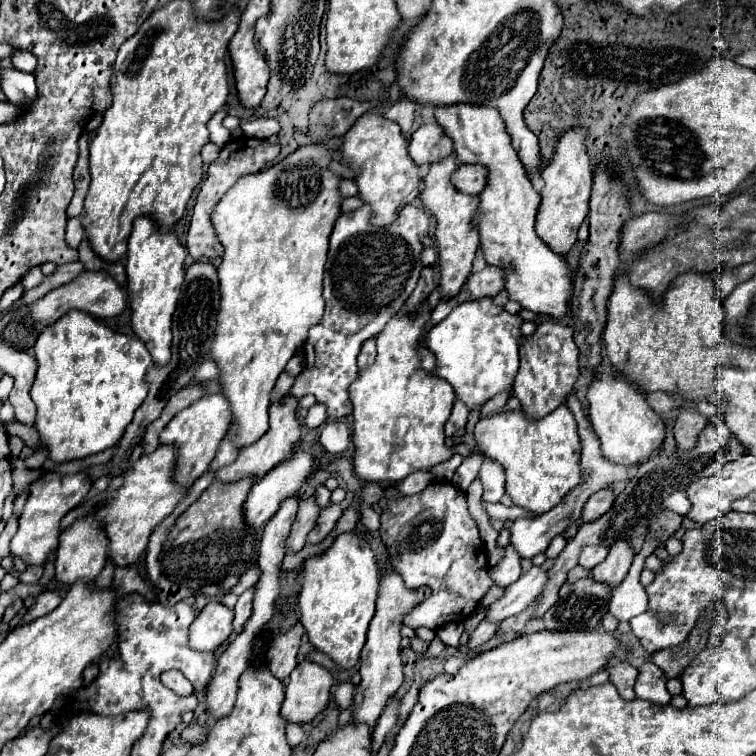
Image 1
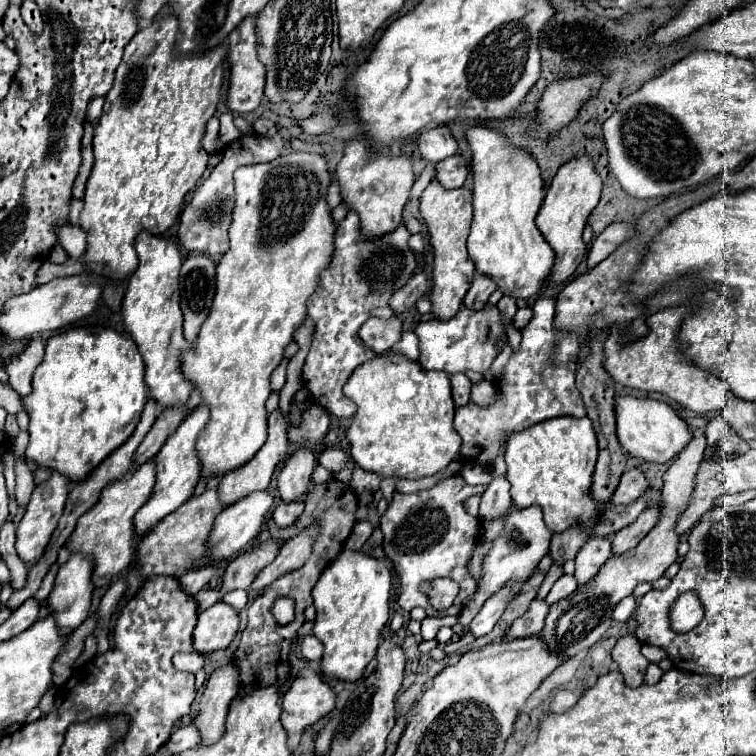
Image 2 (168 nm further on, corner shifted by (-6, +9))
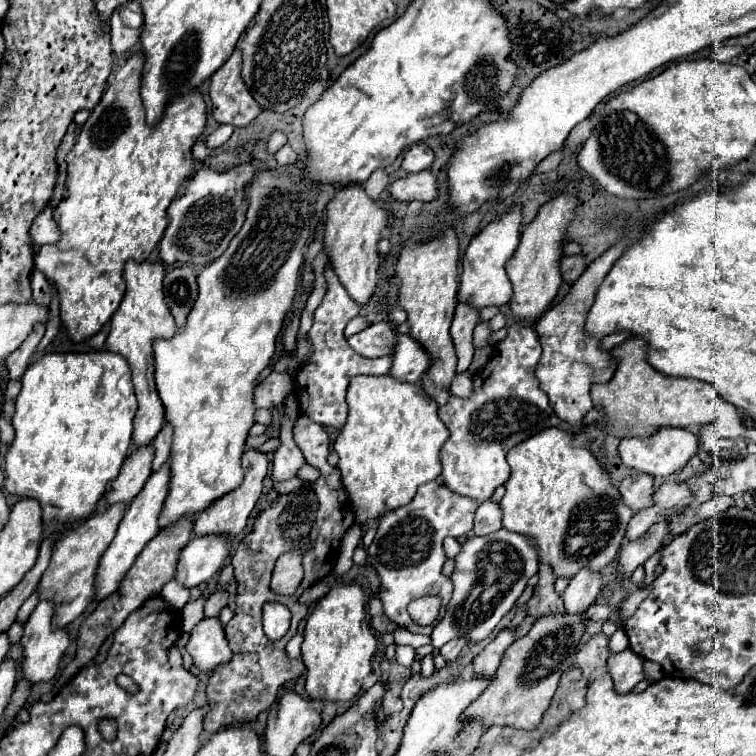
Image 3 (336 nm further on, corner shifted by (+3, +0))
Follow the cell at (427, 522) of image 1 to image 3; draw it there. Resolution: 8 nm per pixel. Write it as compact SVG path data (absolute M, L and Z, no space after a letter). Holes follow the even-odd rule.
M426 482L418 488L410 504L384 512L378 518L378 532L368 548L368 556L370 564L376 568L382 580L380 600L384 606L384 614L392 622L396 622L398 626L406 626L410 632L431 635L437 620L430 626L420 626L410 618L406 606L414 598L438 594L442 598L439 621L445 615L446 606L452 596L452 580L442 574L442 566L446 562L442 540L446 536L462 536L468 530L472 530L476 508L478 508L476 500L458 496L450 488L438 486L436 482Z

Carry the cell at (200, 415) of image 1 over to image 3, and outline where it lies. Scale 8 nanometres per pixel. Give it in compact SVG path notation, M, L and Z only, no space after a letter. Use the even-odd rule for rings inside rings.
M166 460L166 464L162 464L162 468L158 472L150 474L150 478L146 480L140 494L128 506L124 520L120 522L118 532L116 532L112 544L108 546L108 552L104 552L104 558L100 560L100 570L98 570L98 580L96 580L96 600L110 596L118 588L120 580L124 578L126 570L134 564L136 556L160 532L160 512L164 508L168 490L170 490L170 460Z

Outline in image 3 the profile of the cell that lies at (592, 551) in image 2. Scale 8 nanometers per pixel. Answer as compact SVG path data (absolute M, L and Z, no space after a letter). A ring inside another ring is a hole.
M582 568L570 580L568 588L562 594L566 612L572 612L572 614L584 612L600 594L600 590L602 590L602 572L592 572L590 568Z

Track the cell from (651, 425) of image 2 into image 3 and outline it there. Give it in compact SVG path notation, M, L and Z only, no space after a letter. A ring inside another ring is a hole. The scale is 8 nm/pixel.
M658 428L656 432L652 432L646 438L640 438L640 436L622 438L620 446L618 446L618 454L628 468L650 474L654 478L666 478L666 476L670 476L670 474L674 474L686 466L686 462L696 454L698 444L700 444L698 436L694 436L688 430Z

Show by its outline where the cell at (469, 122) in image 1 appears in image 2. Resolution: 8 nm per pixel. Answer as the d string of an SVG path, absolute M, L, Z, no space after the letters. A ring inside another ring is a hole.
M485 127L467 131L473 149L473 223L467 239L469 255L481 275L491 277L511 297L529 299L539 293L549 277L555 253L535 225L543 201L543 181L535 159L507 143L505 135Z

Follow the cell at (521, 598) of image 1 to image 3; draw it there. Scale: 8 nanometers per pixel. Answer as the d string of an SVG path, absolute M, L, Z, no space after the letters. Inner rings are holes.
M464 638L450 640L448 644L444 644L444 646L440 648L440 654L442 654L446 660L454 660L454 658L458 658L460 650L462 650L466 644L468 644L468 640L464 640Z

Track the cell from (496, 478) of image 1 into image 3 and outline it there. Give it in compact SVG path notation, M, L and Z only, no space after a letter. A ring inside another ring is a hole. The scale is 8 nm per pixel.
M486 500L476 510L474 534L476 536L486 536L486 534L496 532L500 528L502 528L502 508L494 500Z

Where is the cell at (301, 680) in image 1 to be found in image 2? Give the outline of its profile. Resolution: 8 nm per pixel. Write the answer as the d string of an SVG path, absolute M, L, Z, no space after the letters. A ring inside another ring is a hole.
M305 667L299 671L295 681L291 681L291 687L283 695L281 723L287 733L297 733L329 715L333 707L333 689L323 681L321 675Z

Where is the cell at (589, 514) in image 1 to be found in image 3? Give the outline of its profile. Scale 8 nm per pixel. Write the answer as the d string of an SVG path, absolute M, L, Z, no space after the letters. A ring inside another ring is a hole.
M640 474L638 478L624 478L618 486L620 496L624 504L632 510L638 512L646 506L652 504L652 494L654 494L654 478L650 474Z

